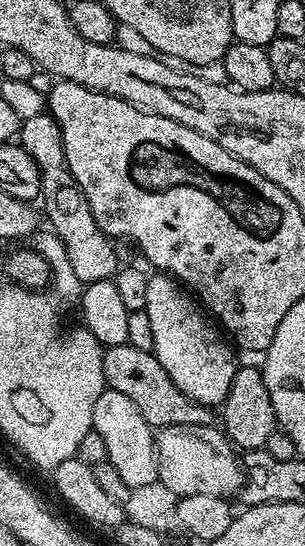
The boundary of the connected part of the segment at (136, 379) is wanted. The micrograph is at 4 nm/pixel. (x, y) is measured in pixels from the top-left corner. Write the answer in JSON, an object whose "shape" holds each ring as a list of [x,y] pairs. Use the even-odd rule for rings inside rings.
{"shape":[[[129,343],[107,348],[103,353],[103,382],[106,387],[121,390],[121,394],[126,394],[137,406],[137,410],[141,410],[145,422],[149,422],[152,429],[212,423],[212,409],[181,394],[181,390],[173,386],[169,374],[165,374],[165,366],[157,362],[154,352],[137,350],[137,346]]]}

